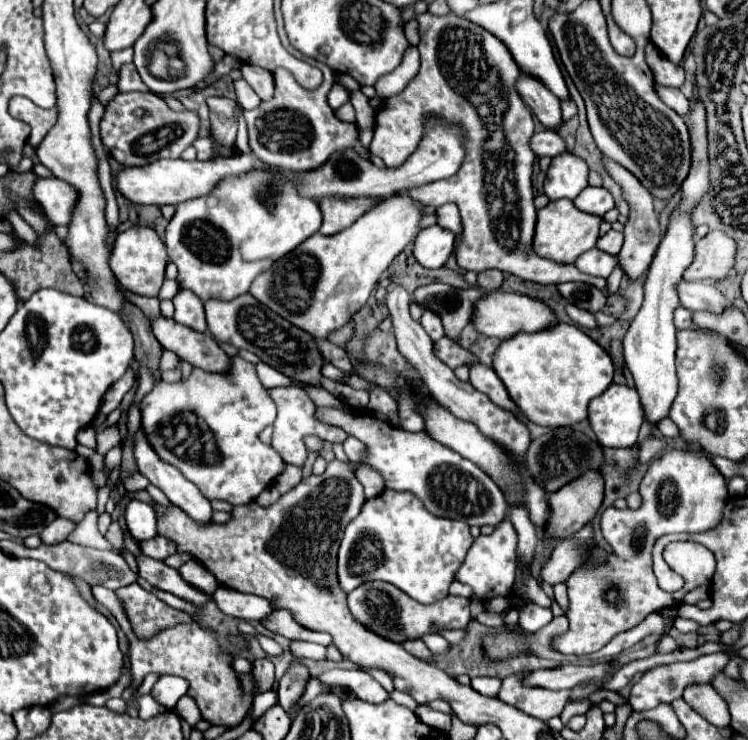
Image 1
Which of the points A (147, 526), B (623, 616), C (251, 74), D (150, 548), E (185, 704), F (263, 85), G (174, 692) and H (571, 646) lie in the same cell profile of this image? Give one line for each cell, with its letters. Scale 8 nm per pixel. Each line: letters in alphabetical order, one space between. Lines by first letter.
A
B H
C F
D
E
G

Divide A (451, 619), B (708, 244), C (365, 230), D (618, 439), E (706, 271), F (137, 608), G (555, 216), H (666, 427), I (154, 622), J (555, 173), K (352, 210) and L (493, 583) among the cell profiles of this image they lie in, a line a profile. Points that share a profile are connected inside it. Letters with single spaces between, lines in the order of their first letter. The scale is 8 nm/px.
A
B E
C
D
F I
G
H
J
K
L

